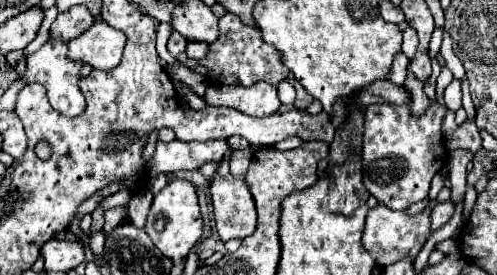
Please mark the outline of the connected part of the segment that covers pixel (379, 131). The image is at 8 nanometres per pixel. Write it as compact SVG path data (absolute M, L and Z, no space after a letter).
M430 103L422 117L412 117L410 107L394 107L394 105L368 105L364 119L364 187L370 195L374 195L380 203L386 203L390 209L408 209L412 203L428 197L432 177L446 165L446 147L440 131L440 123L446 115L446 107L440 103Z

